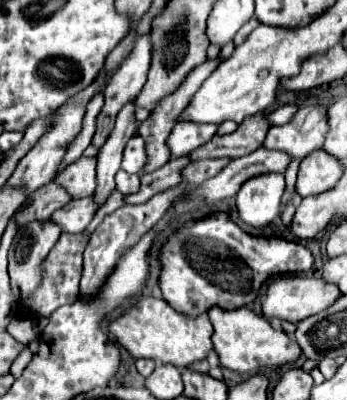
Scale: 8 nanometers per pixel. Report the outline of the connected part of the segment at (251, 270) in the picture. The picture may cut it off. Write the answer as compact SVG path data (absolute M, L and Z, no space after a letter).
M225 212L213 214L177 230L161 250L163 272L159 286L165 300L185 316L199 316L213 306L223 310L237 310L251 304L261 286L271 276L299 274L313 266L311 252L299 244L277 236L251 236L243 232Z

